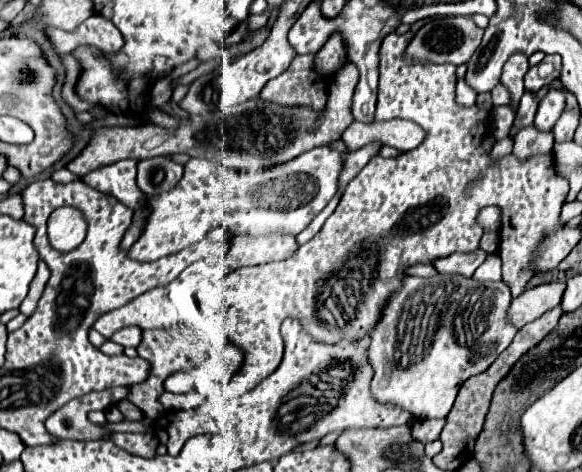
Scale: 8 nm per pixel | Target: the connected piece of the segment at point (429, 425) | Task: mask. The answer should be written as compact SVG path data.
M417 420L411 424L411 436L415 440L421 440L423 444L433 442L439 438L443 424L445 420Z

